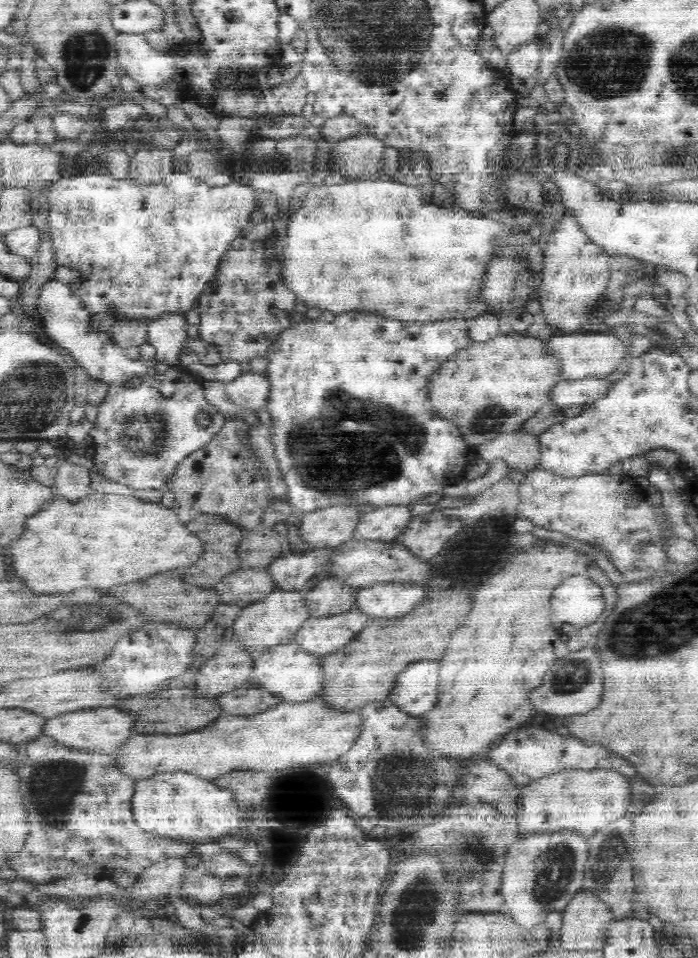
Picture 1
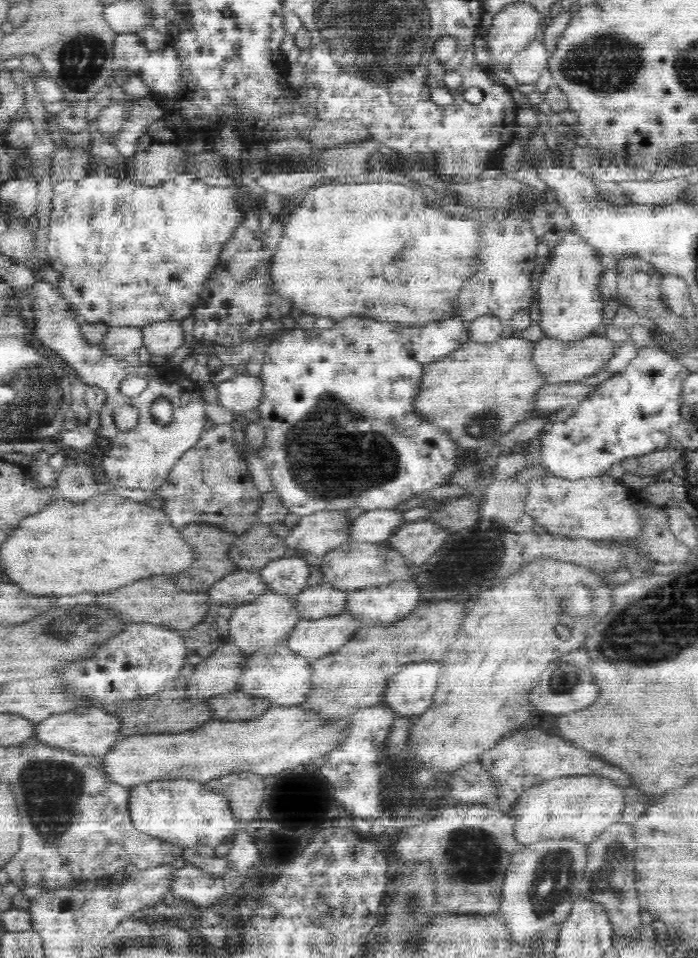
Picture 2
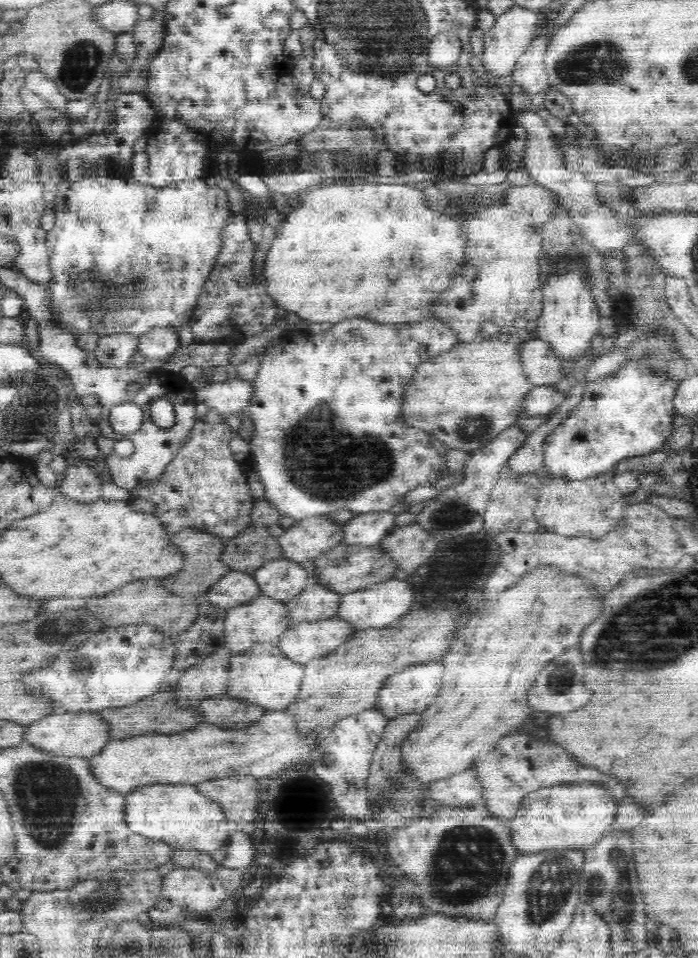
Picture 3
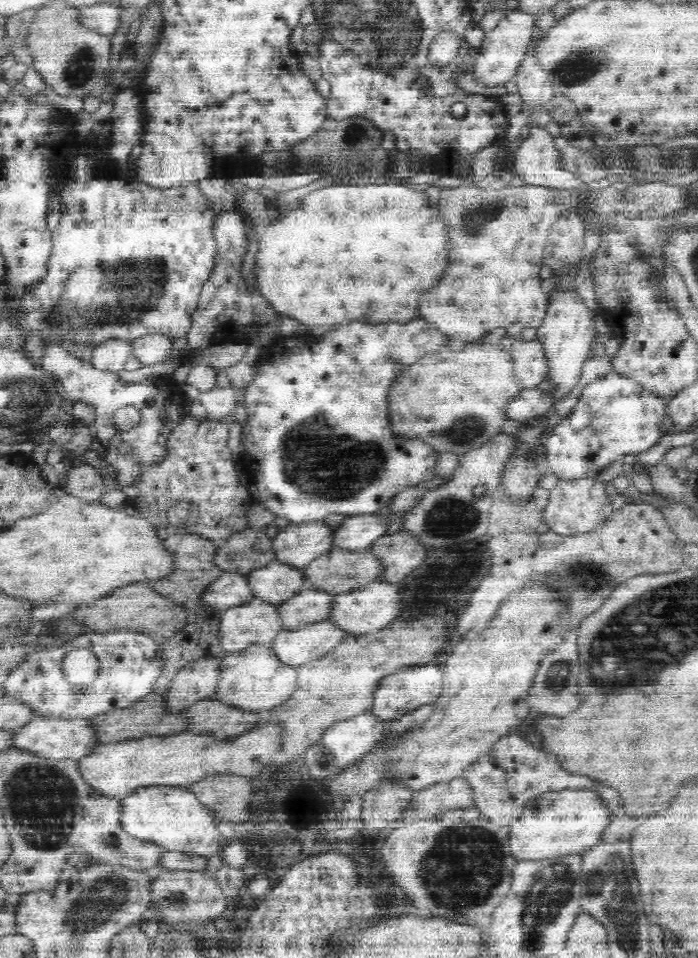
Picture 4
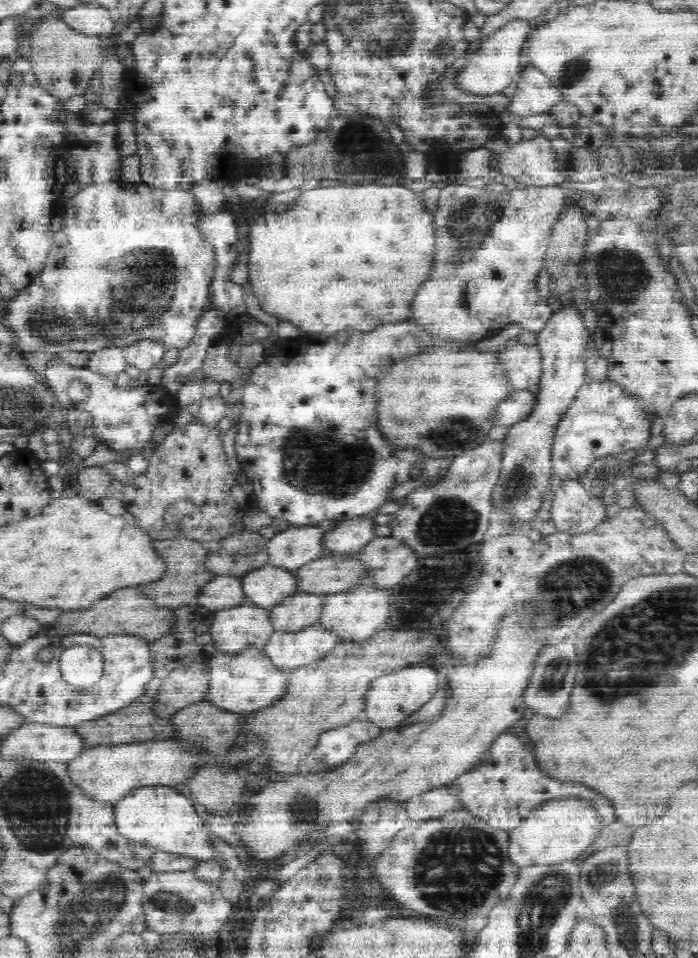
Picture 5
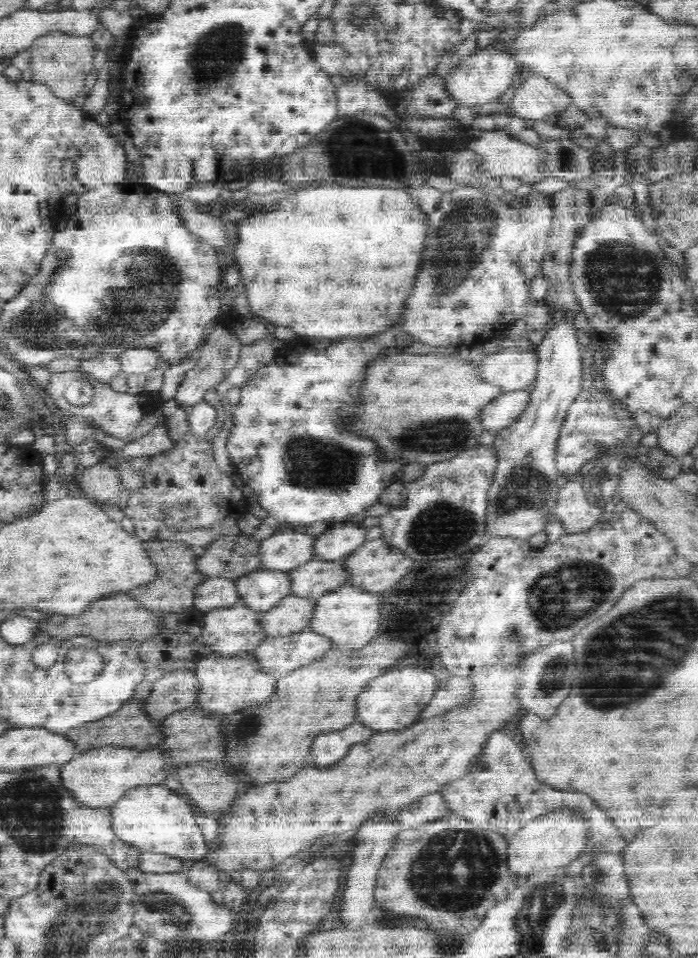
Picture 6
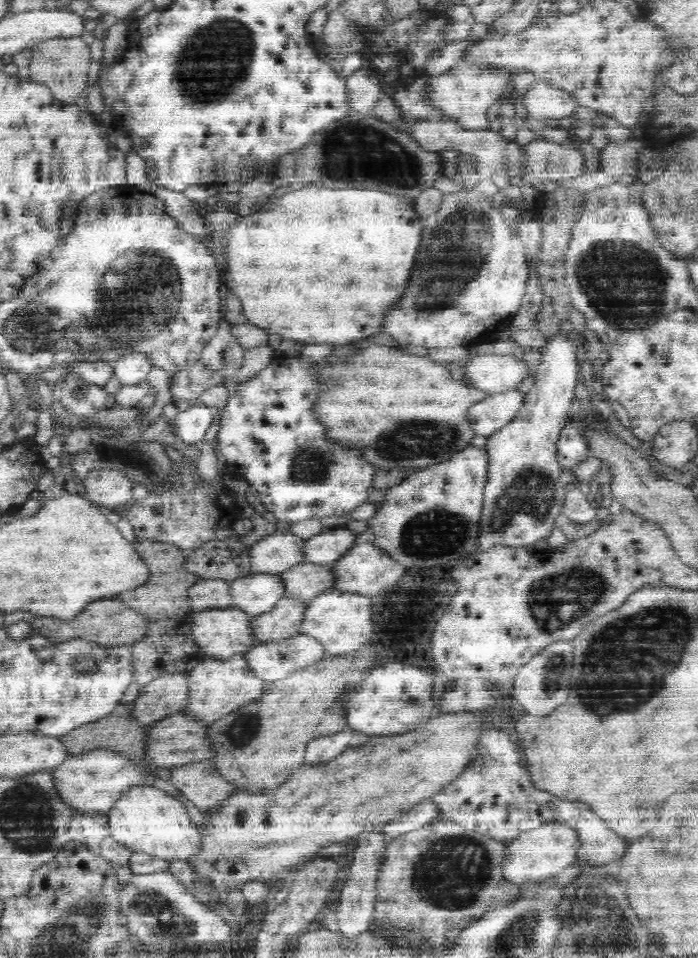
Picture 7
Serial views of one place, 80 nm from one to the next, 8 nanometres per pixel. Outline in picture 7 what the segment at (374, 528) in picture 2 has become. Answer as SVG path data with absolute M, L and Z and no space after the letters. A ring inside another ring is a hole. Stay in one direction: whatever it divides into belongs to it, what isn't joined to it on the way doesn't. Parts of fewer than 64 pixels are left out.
M347 526L323 528L305 544L305 560L318 564L339 561L346 552L354 548L356 538L358 532Z

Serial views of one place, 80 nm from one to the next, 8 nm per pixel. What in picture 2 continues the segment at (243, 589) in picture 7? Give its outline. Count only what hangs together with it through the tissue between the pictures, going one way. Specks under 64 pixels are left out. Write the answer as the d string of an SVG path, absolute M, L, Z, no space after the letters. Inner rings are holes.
M284 556L271 560L260 572L270 591L298 595L308 585L310 564L302 556Z

